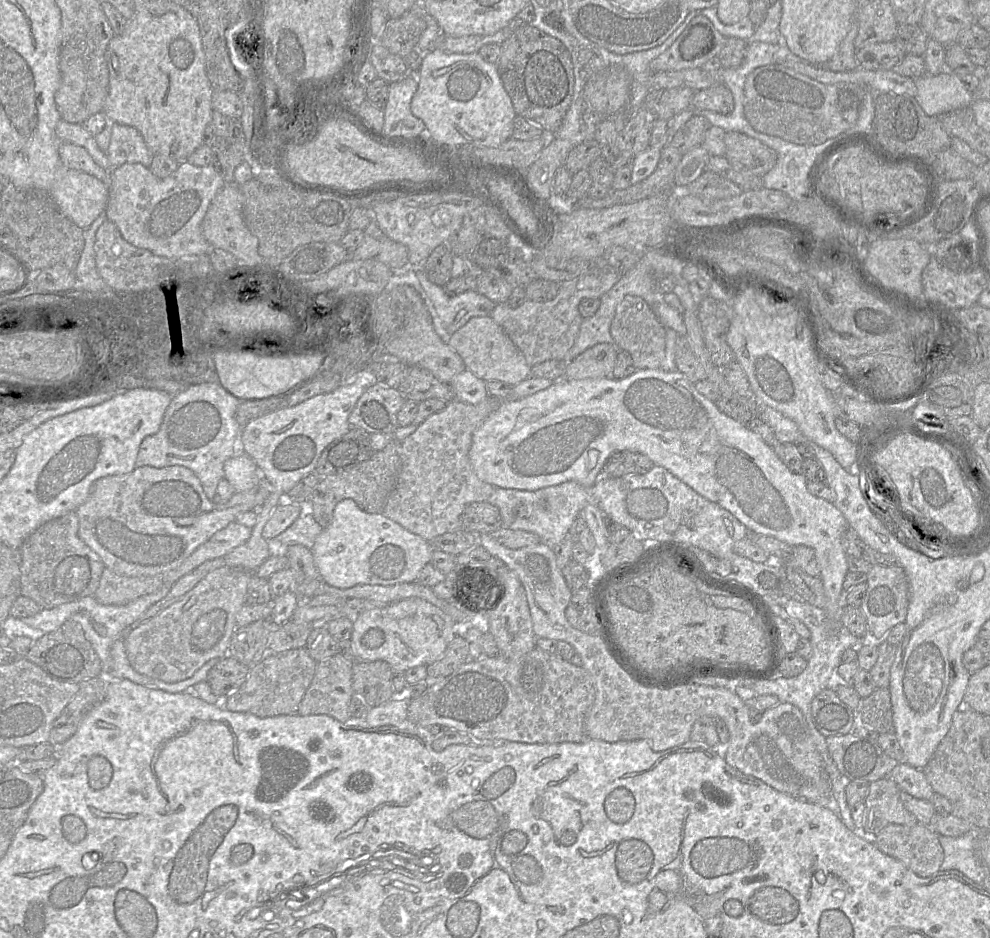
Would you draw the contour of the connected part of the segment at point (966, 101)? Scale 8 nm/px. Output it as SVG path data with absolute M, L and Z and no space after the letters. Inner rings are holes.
M945 70L937 75L925 74L915 79L917 92L915 98L924 112L929 116L938 116L955 109L970 106L973 94L961 82L957 74Z

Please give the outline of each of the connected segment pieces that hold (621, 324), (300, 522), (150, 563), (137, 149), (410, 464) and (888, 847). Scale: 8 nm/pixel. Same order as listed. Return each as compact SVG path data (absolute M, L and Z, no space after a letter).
M632 295L625 296L616 308L610 333L618 349L631 355L638 370L660 367L665 355L666 328L644 299Z
M311 502L299 504L301 506L299 518L275 539L268 540L274 542L275 548L285 549L291 545L302 545L312 549L316 538L323 531L313 518Z
M183 466L154 468L136 467L131 473L107 476L91 488L86 502L76 510L79 519L79 536L103 561L106 568L119 576L153 577L174 570L200 545L216 532L235 522L238 514L259 509L270 494L270 484L262 481L247 492L235 493L225 503L209 499L197 476Z
M118 123L112 125L106 155L113 168L130 163L140 163L149 168L154 156L136 128Z
M491 396L477 404L453 400L418 425L412 434L401 441L401 471L397 485L388 497L381 514L427 542L447 532L461 530L461 514L465 507L474 502L488 502L496 488L476 475L469 460L469 450L475 431L503 400Z
M921 823L914 825L891 824L876 835L877 848L898 860L920 877L930 877L940 871L944 860L944 850L939 842L939 834Z

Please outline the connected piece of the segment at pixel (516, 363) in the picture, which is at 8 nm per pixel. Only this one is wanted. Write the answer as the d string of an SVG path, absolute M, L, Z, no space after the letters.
M490 316L471 318L448 338L447 344L462 358L466 369L484 381L502 381L515 386L530 377L531 366L524 355Z

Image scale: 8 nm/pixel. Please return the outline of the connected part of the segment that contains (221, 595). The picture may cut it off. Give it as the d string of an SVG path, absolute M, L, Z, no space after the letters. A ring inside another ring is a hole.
M219 567L209 572L178 601L125 629L123 640L131 666L145 676L173 683L190 678L211 659L224 658L237 628L236 615L246 604L252 575L243 569Z

